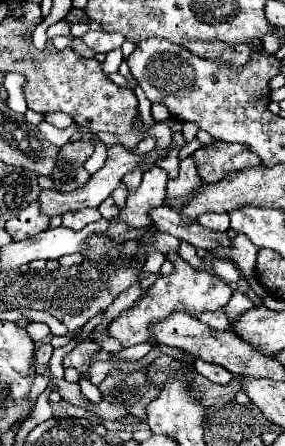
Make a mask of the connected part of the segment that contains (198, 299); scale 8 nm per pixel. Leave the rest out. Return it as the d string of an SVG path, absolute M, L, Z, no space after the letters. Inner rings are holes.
M171 252L167 255L167 259L175 264L175 272L171 276L163 276L159 278L151 288L149 294L141 300L141 304L129 312L125 312L121 318L117 318L115 322L109 324L109 334L113 338L117 338L123 346L133 346L139 342L153 342L151 334L147 330L147 326L159 318L169 316L171 312L177 310L177 304L185 304L187 310L193 312L205 312L205 310L219 310L225 306L225 302L229 302L231 298L231 288L215 274L209 272L197 272L193 270L178 253ZM195 280L197 282L191 282Z

